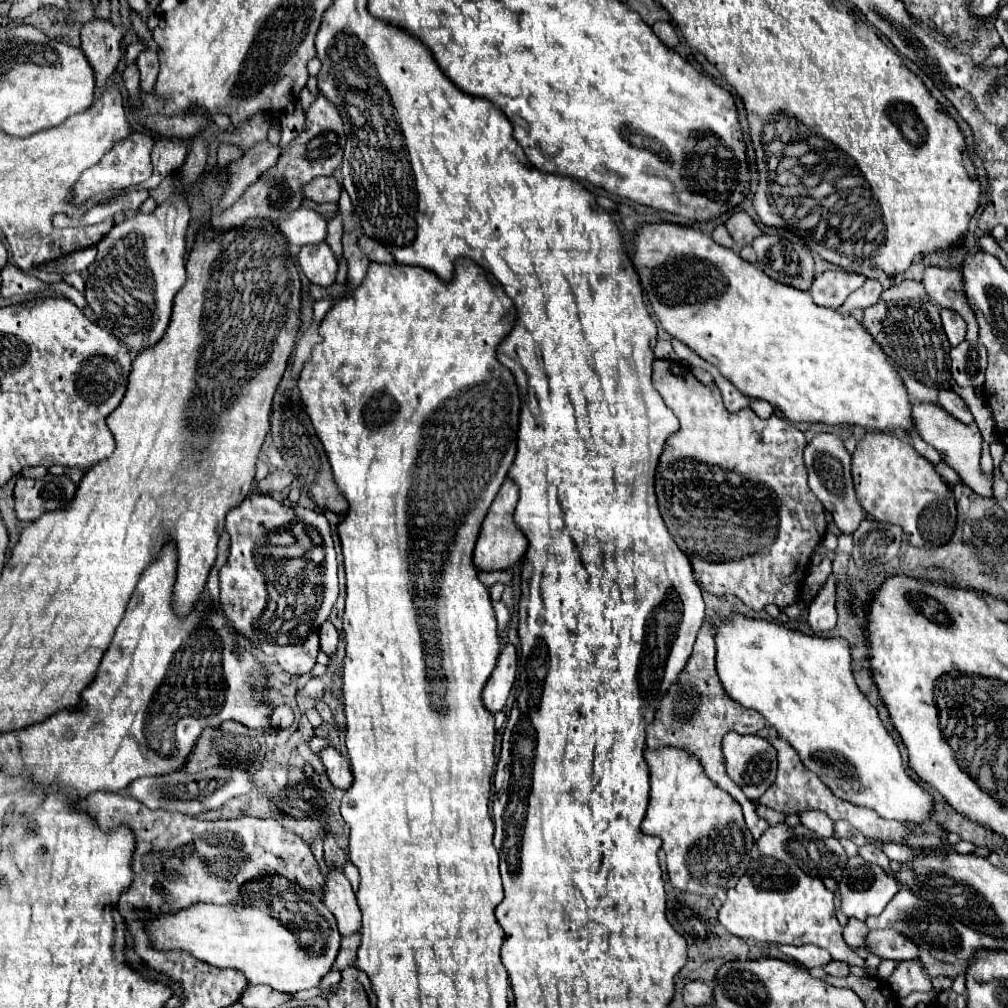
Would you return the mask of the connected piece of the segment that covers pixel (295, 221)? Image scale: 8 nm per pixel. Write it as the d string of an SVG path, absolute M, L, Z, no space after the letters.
M296 209L288 213L288 217L280 217L278 229L288 241L288 245L310 245L310 243L320 243L326 239L326 221L310 209Z

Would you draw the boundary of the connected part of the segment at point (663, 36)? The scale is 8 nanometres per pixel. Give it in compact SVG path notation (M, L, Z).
M656 21L652 25L652 31L656 33L656 37L666 45L666 47L676 47L678 45L678 35L672 23L668 21Z

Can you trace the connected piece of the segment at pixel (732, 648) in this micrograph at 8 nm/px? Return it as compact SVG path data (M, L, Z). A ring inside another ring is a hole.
M730 613L724 621L714 623L714 641L716 669L726 695L738 705L764 715L768 725L798 751L804 767L816 773L836 797L874 809L884 819L898 819L916 827L922 827L930 819L932 797L904 771L896 741L882 725L876 709L856 687L846 639L814 637L766 619Z

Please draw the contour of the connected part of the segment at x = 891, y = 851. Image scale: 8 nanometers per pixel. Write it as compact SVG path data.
M870 843L874 849L880 849L882 853L886 853L892 861L908 861L912 859L918 849L908 849L908 847L900 847L900 845L892 845L892 843L886 843L886 845L878 845L878 843Z

